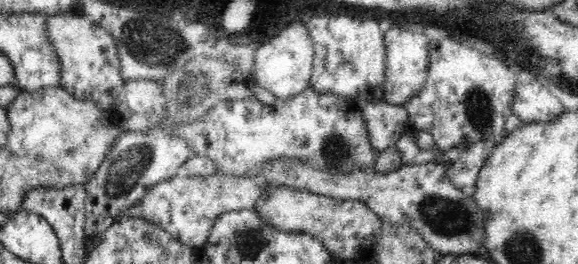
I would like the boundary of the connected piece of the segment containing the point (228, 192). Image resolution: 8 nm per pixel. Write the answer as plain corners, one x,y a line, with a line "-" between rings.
182,172
152,187
130,208
122,209
117,220
122,218
140,217
155,222
170,236
181,240
192,248
204,247
214,220
224,212
242,209
254,209
267,197
267,190
262,179
250,177
234,177
215,173
208,177
185,176

